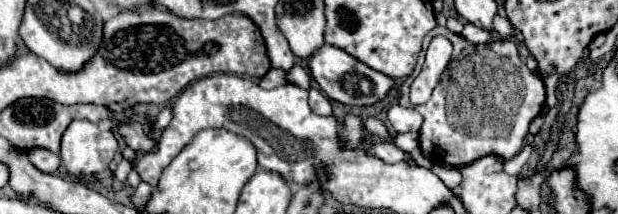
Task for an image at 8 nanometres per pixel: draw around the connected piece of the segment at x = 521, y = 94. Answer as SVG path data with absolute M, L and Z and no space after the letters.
M436 27L424 37L424 49L436 35L450 39L454 53L430 101L414 107L424 117L424 125L420 129L420 147L424 155L432 163L446 167L466 165L492 153L512 159L524 147L530 121L538 117L544 107L544 81L520 61L518 49L512 41L472 45L462 35L456 35L446 27Z

